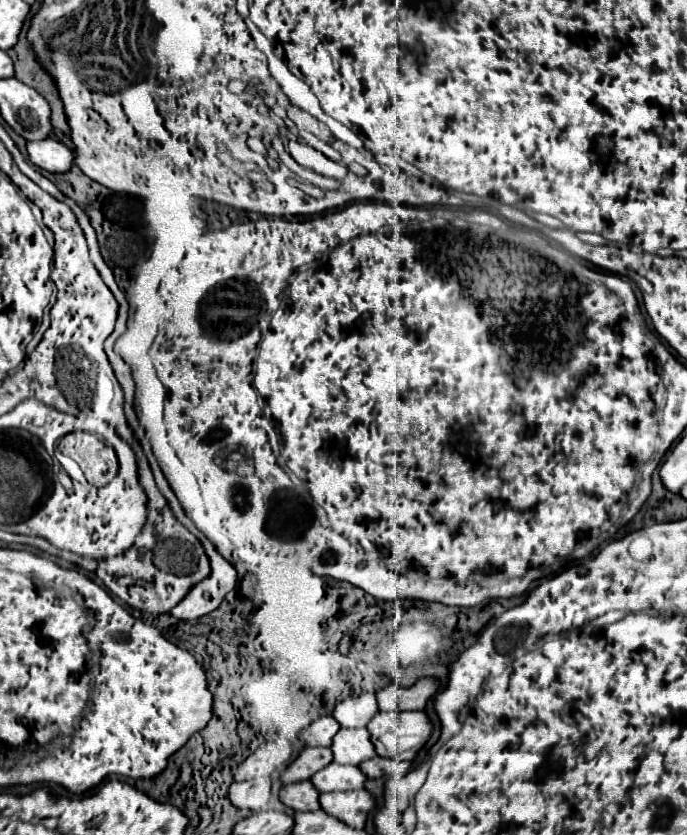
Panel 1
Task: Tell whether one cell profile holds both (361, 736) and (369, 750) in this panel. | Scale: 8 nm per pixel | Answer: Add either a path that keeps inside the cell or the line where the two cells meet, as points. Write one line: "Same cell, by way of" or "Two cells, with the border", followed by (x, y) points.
Same cell, by way of (363, 743)

